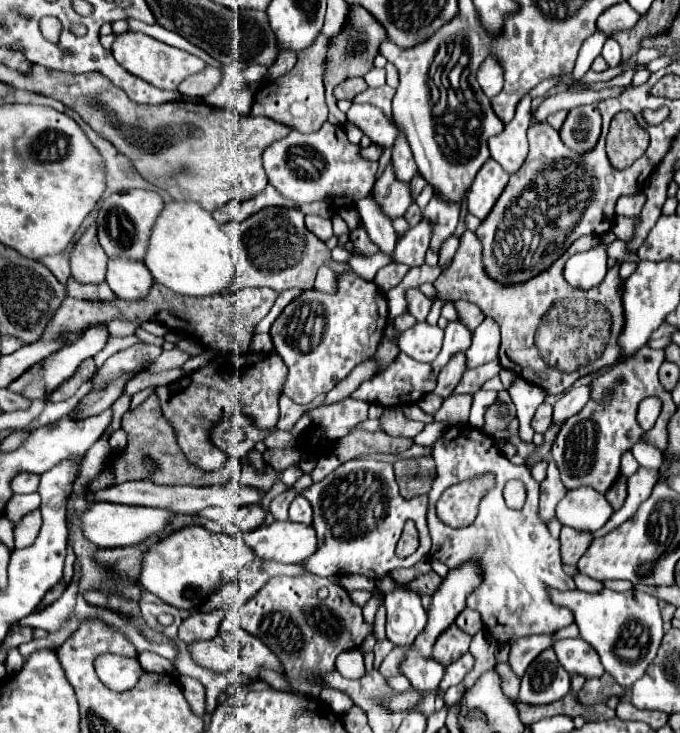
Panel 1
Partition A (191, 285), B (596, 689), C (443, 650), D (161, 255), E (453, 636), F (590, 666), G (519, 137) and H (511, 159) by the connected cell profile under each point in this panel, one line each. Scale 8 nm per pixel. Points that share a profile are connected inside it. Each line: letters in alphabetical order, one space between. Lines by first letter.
A D
B
C E
F
G H

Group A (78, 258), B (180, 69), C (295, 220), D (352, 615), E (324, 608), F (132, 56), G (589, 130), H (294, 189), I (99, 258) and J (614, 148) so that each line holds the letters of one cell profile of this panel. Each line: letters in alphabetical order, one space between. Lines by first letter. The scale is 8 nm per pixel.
A I
B F
C
D E
G
H
J

